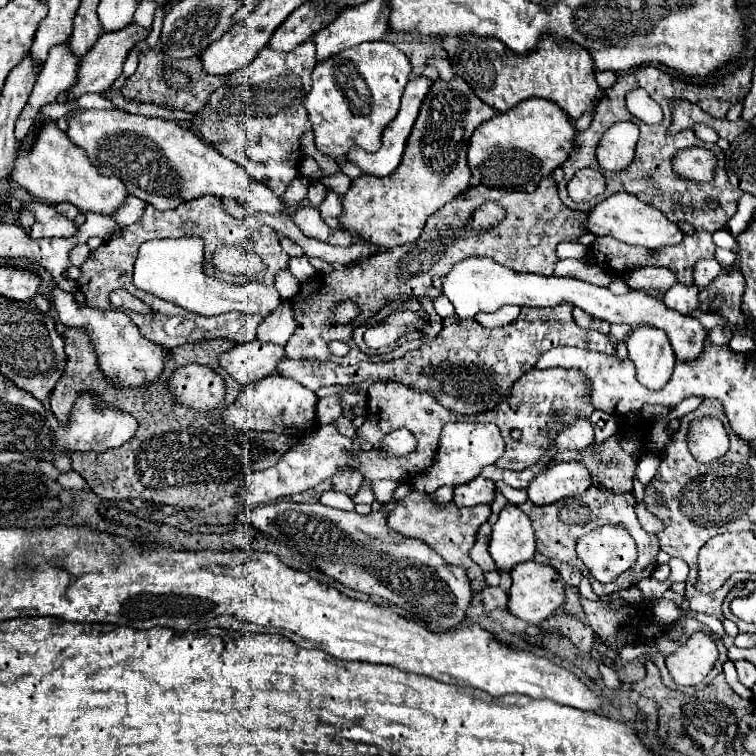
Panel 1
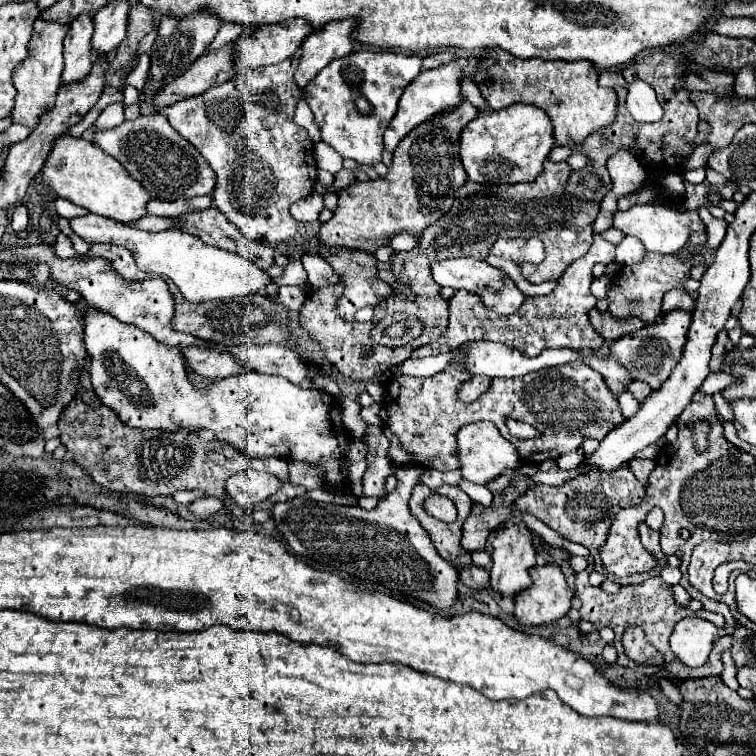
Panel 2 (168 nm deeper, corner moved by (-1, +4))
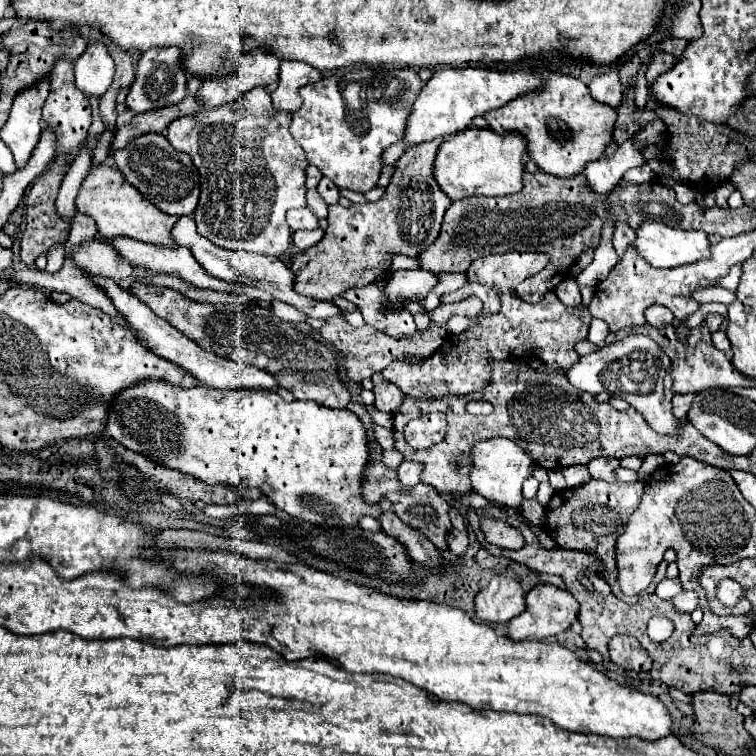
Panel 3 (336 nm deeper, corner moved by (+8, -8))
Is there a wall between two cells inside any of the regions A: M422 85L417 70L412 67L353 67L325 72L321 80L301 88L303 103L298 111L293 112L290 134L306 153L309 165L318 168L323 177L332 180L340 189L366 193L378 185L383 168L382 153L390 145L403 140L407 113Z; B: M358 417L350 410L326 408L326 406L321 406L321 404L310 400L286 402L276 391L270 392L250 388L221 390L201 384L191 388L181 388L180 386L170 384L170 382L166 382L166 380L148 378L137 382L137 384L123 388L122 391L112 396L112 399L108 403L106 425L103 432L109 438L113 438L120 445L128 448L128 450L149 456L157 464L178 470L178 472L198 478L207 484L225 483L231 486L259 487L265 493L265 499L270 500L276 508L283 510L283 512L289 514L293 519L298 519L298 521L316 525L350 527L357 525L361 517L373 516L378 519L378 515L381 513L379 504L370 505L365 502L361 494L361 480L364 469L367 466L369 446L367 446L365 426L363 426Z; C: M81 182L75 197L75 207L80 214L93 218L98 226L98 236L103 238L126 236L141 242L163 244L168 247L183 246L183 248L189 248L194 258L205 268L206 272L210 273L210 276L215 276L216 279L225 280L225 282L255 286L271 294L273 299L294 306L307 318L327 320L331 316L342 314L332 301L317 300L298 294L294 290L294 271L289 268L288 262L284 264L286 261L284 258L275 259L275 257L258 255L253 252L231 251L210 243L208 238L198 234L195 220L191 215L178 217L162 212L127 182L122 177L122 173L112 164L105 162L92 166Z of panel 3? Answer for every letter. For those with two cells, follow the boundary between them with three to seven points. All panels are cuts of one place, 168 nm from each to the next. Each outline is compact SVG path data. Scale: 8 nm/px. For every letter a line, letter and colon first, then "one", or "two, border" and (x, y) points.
A: one
B: one
C: two, border (179, 217), (169, 230), (170, 239), (176, 246)

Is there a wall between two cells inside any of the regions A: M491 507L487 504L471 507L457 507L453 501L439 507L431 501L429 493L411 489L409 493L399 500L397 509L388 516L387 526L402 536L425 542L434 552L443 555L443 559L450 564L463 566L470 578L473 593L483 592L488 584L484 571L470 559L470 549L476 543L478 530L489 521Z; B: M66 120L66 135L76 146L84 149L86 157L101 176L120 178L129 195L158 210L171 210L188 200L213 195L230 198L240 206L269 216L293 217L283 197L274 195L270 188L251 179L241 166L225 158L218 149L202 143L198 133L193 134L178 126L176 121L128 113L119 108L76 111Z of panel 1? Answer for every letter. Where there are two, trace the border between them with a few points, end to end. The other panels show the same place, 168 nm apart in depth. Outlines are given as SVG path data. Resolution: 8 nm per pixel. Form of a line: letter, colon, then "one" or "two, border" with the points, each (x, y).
A: one
B: one

